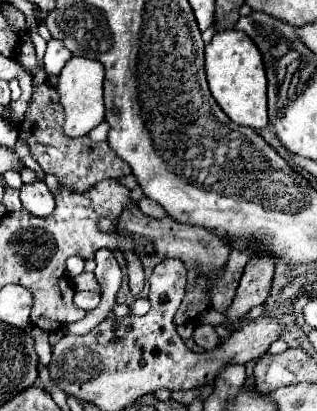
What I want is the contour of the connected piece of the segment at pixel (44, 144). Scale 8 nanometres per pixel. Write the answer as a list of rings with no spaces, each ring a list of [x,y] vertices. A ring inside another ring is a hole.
[[[50,85],[36,87],[30,101],[30,109],[20,127],[20,139],[30,145],[30,153],[40,163],[40,167],[44,171],[52,171],[64,187],[84,193],[102,179],[119,178],[132,173],[130,165],[126,165],[126,161],[122,161],[108,147],[108,143],[94,143],[88,135],[78,139],[66,137],[66,133],[62,133],[62,121],[64,121],[64,113],[58,91]]]

